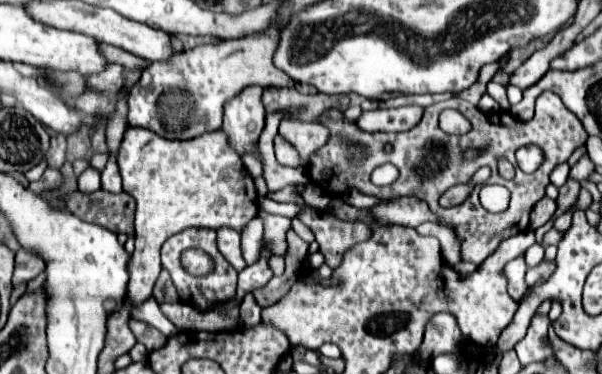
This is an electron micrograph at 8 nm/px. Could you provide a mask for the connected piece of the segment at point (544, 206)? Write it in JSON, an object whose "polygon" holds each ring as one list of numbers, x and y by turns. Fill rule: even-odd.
{"polygon":[[541,197,541,199,535,203,533,211,531,211,531,223,529,223,529,227,535,231,537,227,545,225,545,223,553,217,555,209,557,209,557,203,555,203,553,199,549,199,549,197]]}

